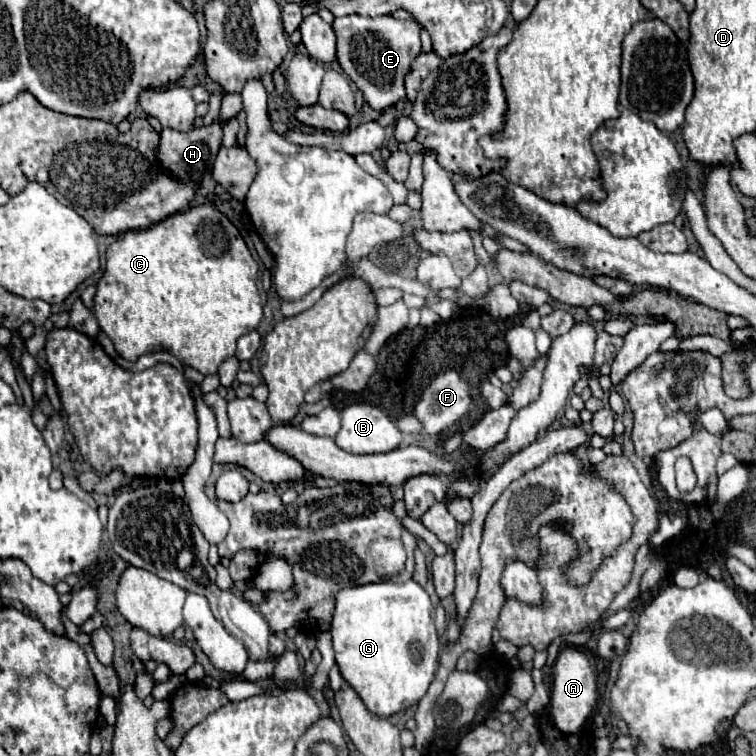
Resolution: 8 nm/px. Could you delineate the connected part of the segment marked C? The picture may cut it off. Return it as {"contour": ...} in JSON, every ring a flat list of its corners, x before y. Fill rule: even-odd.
{"contour":[[207,203,165,217,147,229,127,231,113,241,107,247,107,269,97,283,93,313,123,359,137,361,145,353,169,351,185,365,209,375,217,373,217,367,235,353,237,339,257,329,263,317,257,273,259,265,239,229,227,215]]}

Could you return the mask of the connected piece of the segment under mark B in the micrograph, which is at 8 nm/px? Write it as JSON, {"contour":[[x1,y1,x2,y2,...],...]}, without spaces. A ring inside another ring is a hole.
{"contour":[[357,403,349,405,341,411,341,431,335,437,335,443,349,453,389,453,401,447,403,433,397,429,397,425,377,407]]}

